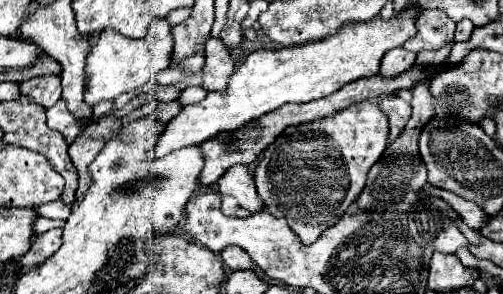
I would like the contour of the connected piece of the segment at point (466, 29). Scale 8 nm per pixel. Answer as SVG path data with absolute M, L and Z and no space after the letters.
M463 19L457 23L457 31L455 31L455 41L467 41L473 33L475 25L469 21L469 19Z

